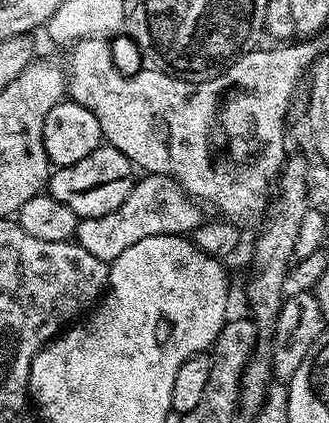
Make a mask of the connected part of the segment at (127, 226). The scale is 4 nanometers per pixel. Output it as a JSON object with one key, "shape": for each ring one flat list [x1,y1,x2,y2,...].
{"shape":[[145,174,143,177,137,178,130,197,126,197,126,201,122,201,122,205,118,205,118,209,114,209,114,213,106,213,106,217,80,219,76,224,74,239,82,249,86,249,86,253,94,253,94,257,98,257,98,261,110,265,118,257,122,257,122,253,126,253,126,249,130,249,130,245,138,245,138,241,142,241,142,237,192,234,204,221,200,210,202,210,201,206,191,196,186,195,180,185,168,175]]}

